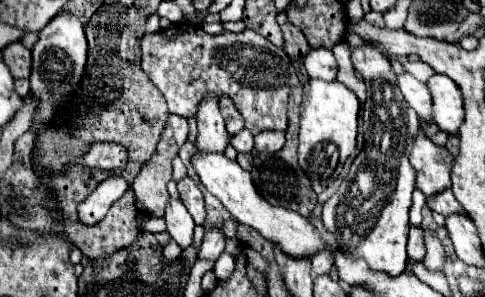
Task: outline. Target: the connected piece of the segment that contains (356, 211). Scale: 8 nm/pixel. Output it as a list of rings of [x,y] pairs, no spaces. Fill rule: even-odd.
[[[348,45],[354,67],[362,73],[368,99],[362,109],[364,149],[350,167],[346,181],[328,199],[328,215],[322,215],[324,227],[334,233],[338,247],[346,255],[356,255],[368,261],[374,271],[400,275],[406,269],[406,239],[408,239],[408,211],[412,205],[412,191],[416,189],[416,171],[408,155],[414,137],[420,131],[418,115],[398,95],[396,73],[390,59],[374,45]],[[360,171],[370,171],[374,177],[374,191],[364,195],[358,189],[356,177]]]

